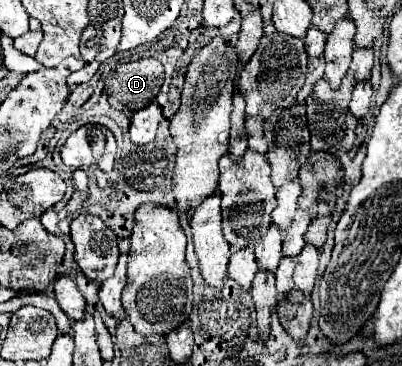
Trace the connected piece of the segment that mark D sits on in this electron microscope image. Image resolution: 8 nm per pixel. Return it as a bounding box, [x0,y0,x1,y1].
[107,59,163,111]

